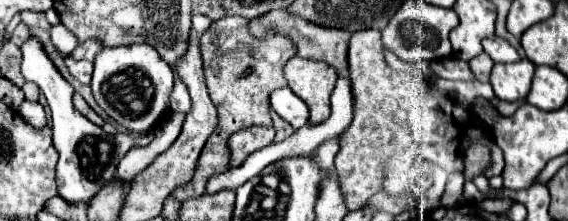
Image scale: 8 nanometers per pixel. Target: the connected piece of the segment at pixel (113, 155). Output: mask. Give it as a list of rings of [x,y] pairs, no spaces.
[[[29,36],[23,44],[21,44],[21,52],[23,52],[23,62],[21,62],[21,72],[23,78],[29,82],[35,82],[41,92],[47,98],[47,104],[51,108],[51,128],[53,128],[53,146],[59,154],[59,162],[57,162],[57,192],[61,198],[65,198],[67,202],[83,202],[89,204],[93,200],[93,196],[113,178],[115,168],[119,164],[119,160],[125,156],[125,152],[131,146],[145,146],[153,140],[153,134],[145,134],[141,138],[131,138],[127,134],[115,134],[109,136],[105,134],[99,126],[95,126],[93,122],[85,120],[73,106],[71,96],[73,96],[73,86],[59,74],[59,70],[55,68],[55,64],[51,62],[51,58],[47,56],[43,42],[35,36]]]

